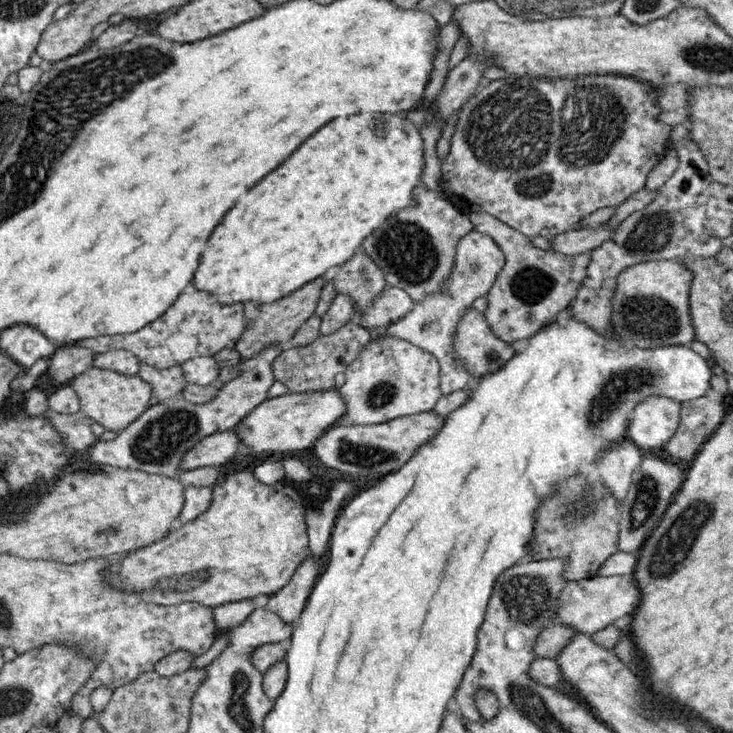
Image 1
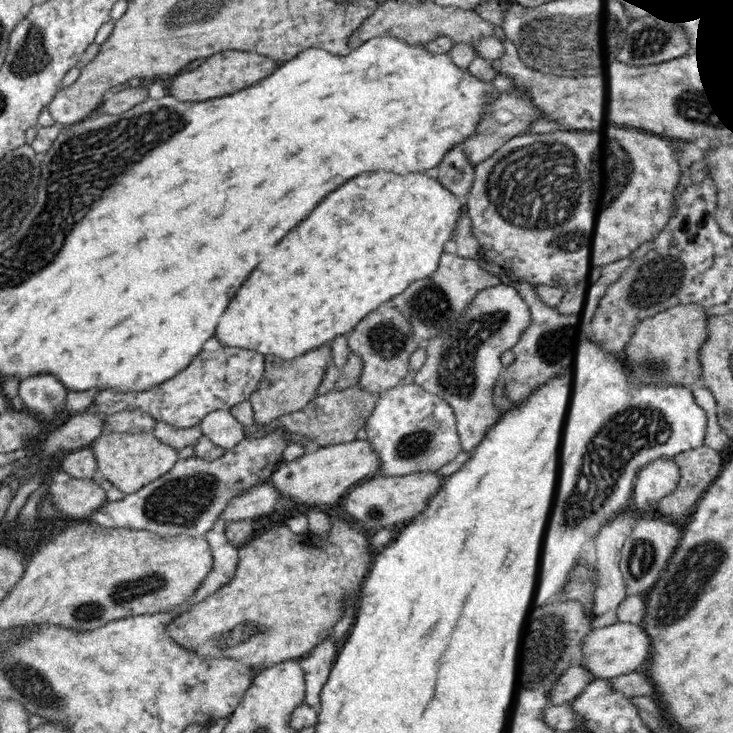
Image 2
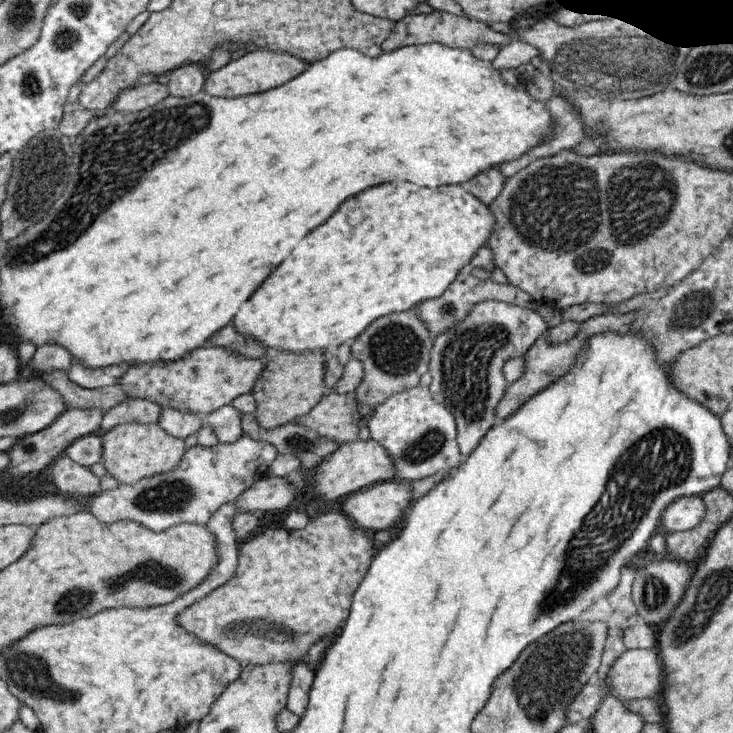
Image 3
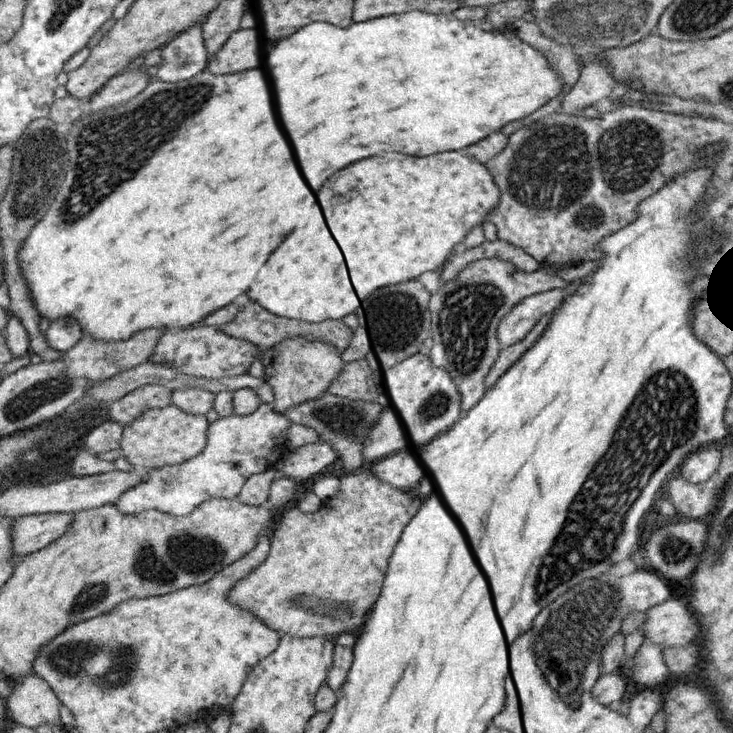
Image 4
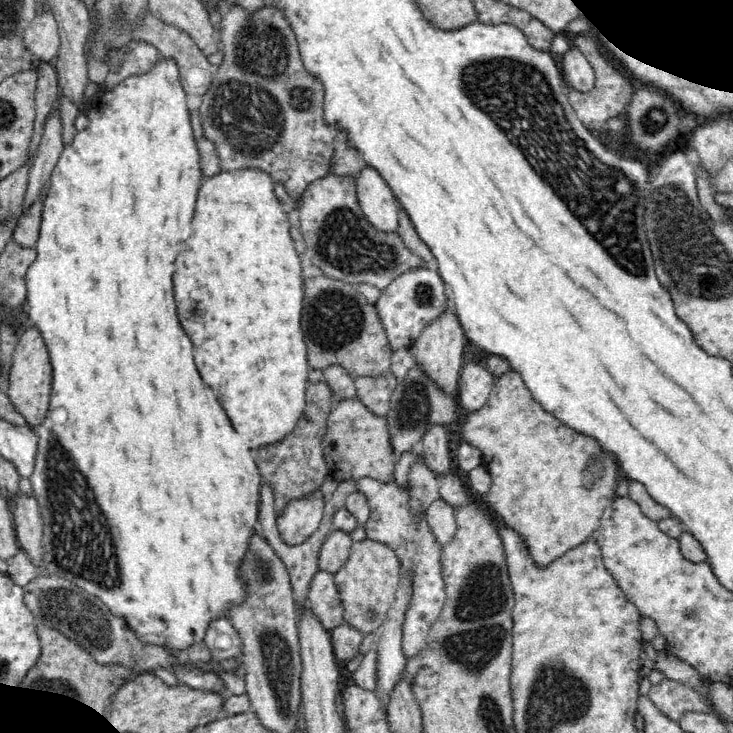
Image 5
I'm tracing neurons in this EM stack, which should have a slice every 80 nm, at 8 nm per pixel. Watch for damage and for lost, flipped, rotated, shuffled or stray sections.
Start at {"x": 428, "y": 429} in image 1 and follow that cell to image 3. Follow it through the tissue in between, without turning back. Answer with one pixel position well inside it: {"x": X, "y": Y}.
{"x": 378, "y": 507}

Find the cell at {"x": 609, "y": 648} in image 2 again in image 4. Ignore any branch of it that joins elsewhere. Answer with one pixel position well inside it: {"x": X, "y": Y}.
{"x": 669, "y": 624}

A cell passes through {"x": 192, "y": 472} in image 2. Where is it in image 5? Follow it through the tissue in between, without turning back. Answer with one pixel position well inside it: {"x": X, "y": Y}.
{"x": 390, "y": 522}

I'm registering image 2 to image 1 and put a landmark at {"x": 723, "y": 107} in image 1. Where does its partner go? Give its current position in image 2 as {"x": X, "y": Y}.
{"x": 722, "y": 157}

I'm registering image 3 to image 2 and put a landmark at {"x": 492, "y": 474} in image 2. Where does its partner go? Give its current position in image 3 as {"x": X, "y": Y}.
{"x": 487, "y": 490}

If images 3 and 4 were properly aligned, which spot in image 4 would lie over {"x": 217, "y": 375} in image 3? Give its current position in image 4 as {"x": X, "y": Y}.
{"x": 227, "y": 352}

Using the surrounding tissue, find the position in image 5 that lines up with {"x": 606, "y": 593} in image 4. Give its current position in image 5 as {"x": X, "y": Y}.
{"x": 662, "y": 210}

